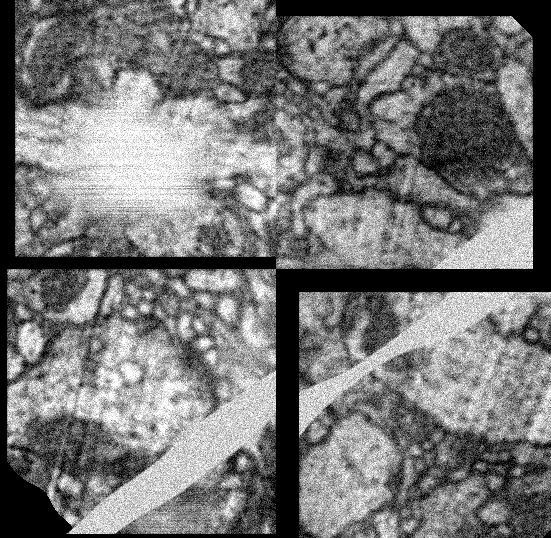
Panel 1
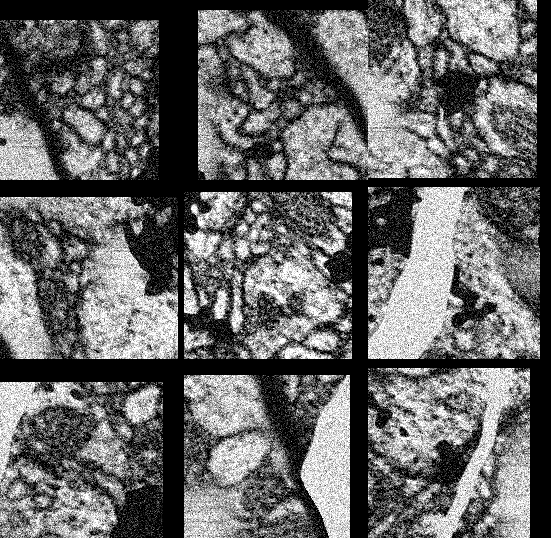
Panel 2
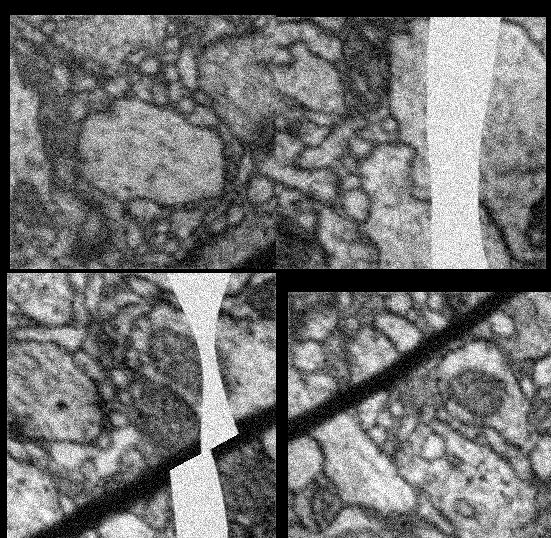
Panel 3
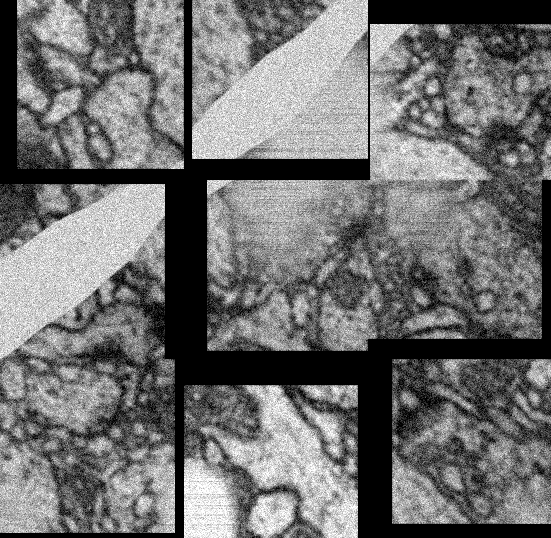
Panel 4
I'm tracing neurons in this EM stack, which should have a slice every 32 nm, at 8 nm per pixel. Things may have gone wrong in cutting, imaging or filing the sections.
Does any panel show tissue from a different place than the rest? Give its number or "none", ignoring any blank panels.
none

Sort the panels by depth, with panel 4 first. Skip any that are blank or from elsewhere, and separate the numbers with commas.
4, 1, 2, 3

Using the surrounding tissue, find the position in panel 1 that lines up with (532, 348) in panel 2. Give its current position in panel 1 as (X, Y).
(41, 383)

